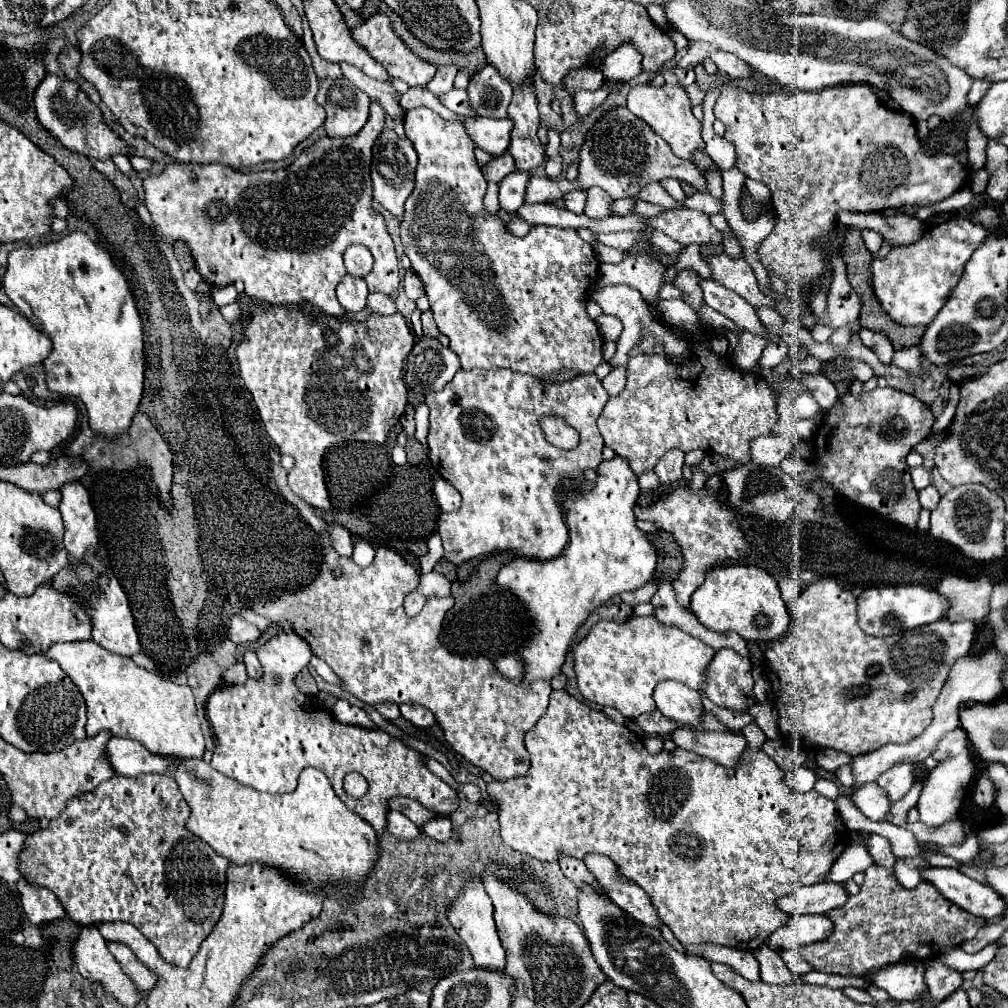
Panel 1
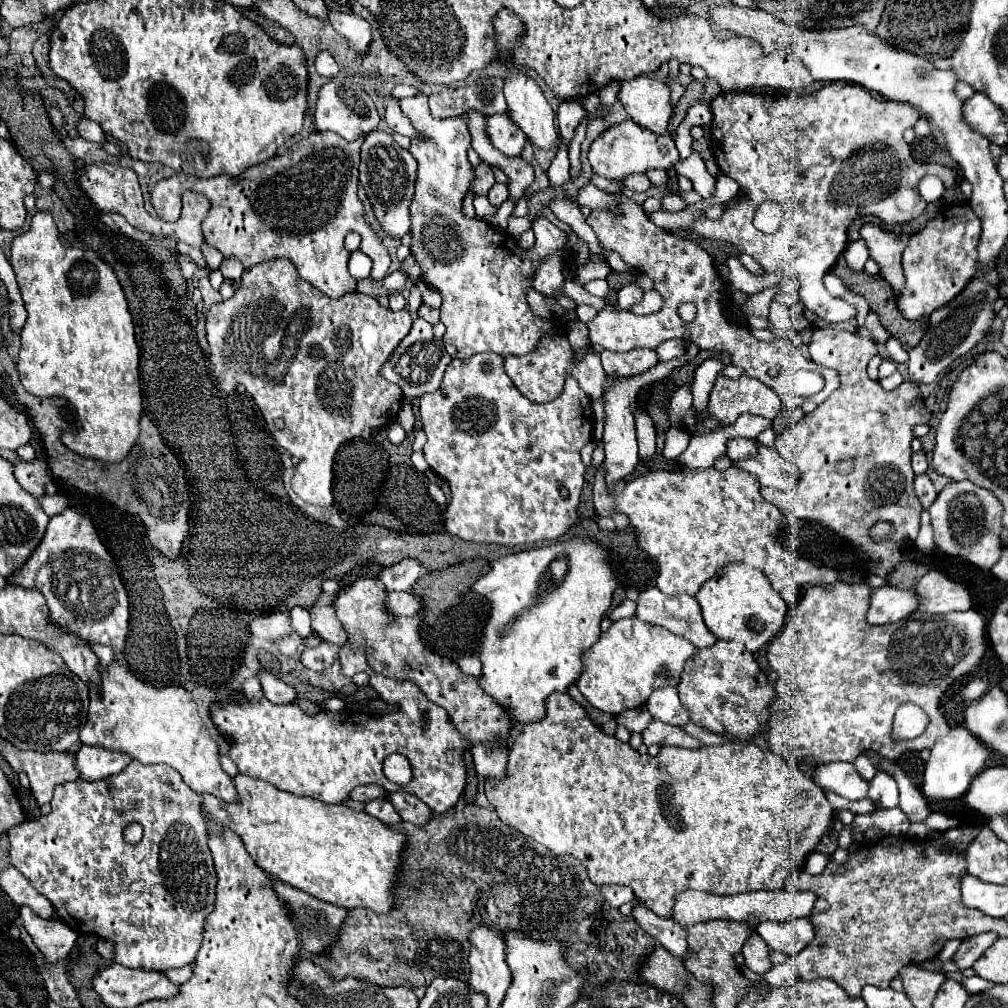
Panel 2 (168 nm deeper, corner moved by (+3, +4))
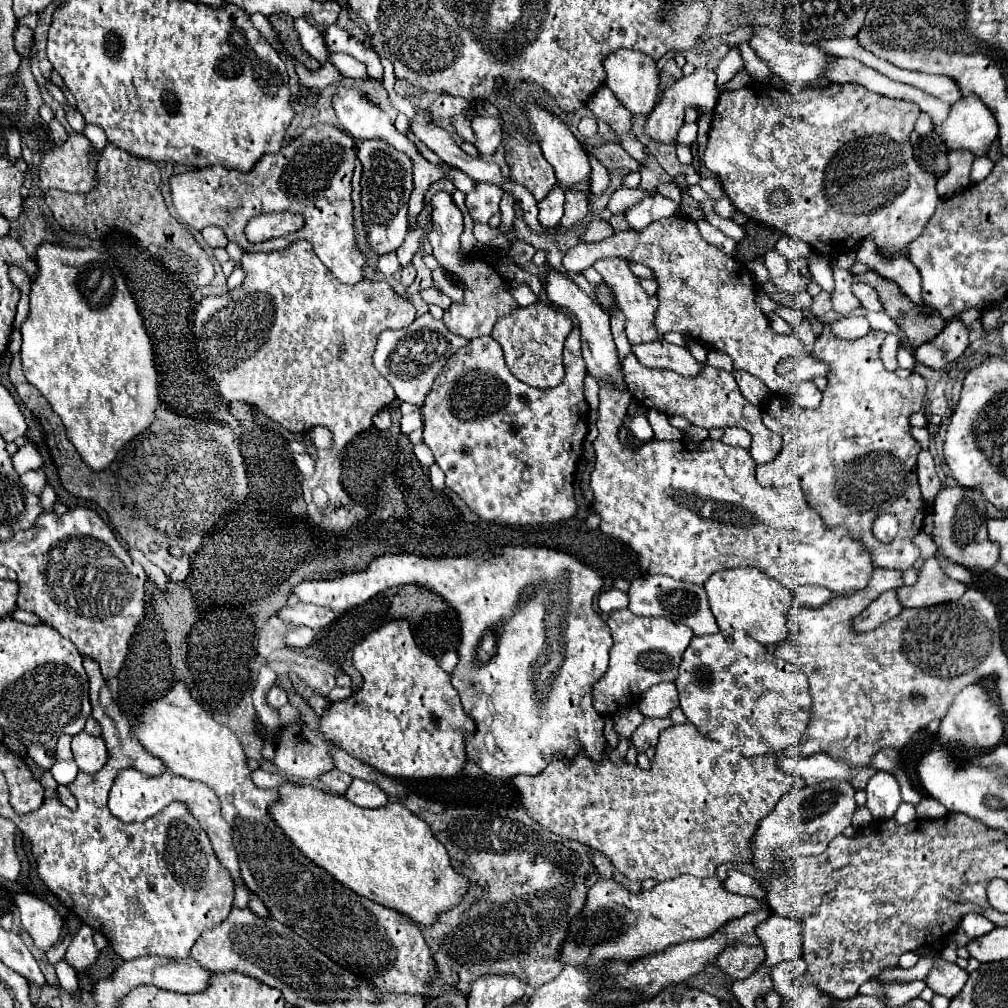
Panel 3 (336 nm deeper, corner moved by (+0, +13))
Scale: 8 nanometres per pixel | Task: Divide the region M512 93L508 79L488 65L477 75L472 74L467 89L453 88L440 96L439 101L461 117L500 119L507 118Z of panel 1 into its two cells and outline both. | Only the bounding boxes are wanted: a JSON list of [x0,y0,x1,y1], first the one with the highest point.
[[468,65,513,119],[439,88,481,119]]

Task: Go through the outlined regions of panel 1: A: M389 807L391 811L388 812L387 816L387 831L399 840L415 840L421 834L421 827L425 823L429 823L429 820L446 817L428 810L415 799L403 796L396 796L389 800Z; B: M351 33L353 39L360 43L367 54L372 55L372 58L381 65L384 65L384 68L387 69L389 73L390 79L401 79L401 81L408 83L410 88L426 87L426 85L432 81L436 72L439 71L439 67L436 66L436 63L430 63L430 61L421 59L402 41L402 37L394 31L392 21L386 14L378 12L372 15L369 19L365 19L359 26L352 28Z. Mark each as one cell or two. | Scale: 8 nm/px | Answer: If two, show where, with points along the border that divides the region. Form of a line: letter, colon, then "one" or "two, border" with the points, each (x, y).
A: two, border (391, 810), (394, 809), (403, 813), (420, 828)
B: one

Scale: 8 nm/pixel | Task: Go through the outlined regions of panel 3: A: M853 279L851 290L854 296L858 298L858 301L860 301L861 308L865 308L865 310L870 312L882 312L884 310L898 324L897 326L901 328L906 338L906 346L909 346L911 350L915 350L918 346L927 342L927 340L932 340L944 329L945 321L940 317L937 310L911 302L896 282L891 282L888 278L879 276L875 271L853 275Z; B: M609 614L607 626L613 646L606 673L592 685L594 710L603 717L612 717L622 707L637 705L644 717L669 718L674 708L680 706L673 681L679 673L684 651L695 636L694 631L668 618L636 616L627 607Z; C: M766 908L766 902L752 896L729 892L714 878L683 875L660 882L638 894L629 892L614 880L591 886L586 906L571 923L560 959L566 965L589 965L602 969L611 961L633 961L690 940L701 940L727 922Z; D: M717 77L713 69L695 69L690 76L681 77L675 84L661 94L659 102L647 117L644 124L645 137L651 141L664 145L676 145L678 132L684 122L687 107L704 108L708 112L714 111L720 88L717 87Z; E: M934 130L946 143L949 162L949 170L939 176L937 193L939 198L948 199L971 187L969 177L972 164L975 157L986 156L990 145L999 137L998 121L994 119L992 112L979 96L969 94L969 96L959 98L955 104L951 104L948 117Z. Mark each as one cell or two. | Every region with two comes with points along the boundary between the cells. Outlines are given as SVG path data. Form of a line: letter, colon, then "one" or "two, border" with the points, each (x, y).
A: two, border (854, 280), (869, 284), (875, 290), (884, 309)
B: two, border (672, 682), (666, 680), (655, 683), (639, 698), (636, 702), (637, 704)
C: one
D: one
E: two, border (947, 149), (968, 149), (975, 156)

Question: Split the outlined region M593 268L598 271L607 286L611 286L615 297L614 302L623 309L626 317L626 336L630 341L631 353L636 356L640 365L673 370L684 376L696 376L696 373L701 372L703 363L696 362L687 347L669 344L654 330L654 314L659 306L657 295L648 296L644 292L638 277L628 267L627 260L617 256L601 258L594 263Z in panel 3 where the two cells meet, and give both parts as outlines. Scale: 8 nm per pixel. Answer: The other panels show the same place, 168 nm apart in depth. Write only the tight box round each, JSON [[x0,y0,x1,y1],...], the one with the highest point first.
[[593,256,661,345],[631,338,703,376]]

